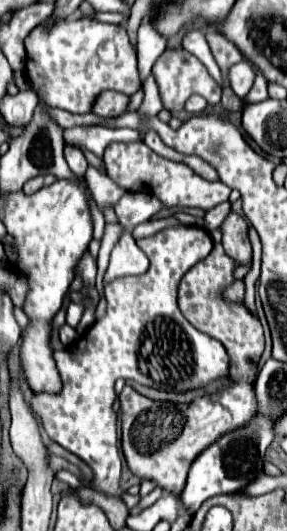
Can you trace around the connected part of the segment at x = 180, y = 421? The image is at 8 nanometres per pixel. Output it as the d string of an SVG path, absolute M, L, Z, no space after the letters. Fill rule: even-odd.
M221 243L187 271L179 285L179 309L183 317L199 331L219 339L229 353L229 385L213 395L197 397L189 403L161 403L153 401L133 387L125 385L121 399L121 429L123 429L123 453L129 469L139 477L157 483L171 495L181 495L187 483L193 461L227 433L237 431L241 425L251 423L259 413L255 395L257 361L265 349L265 337L259 317L255 317L245 303L231 303L223 297L223 291L235 283L237 263L225 253Z

